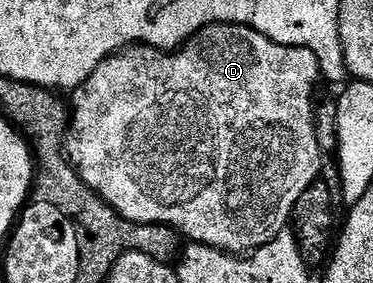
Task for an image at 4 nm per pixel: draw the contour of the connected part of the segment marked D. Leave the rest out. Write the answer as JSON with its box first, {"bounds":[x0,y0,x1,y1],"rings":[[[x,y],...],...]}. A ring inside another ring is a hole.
{"bounds":[64,22,324,256],"rings":[[[214,22],[198,31],[173,52],[141,44],[127,46],[125,50],[105,58],[88,76],[88,80],[84,80],[84,84],[80,84],[72,92],[64,147],[69,165],[78,169],[85,185],[96,191],[119,216],[130,222],[171,226],[180,232],[183,239],[200,246],[211,246],[213,250],[222,250],[226,254],[250,256],[261,252],[264,244],[276,240],[276,236],[280,236],[291,225],[296,200],[304,196],[304,192],[313,182],[319,181],[324,155],[316,140],[314,127],[314,85],[317,84],[322,70],[323,63],[318,61],[309,46],[281,46],[268,40],[268,36],[256,32],[251,26],[241,26],[235,22]]]}

